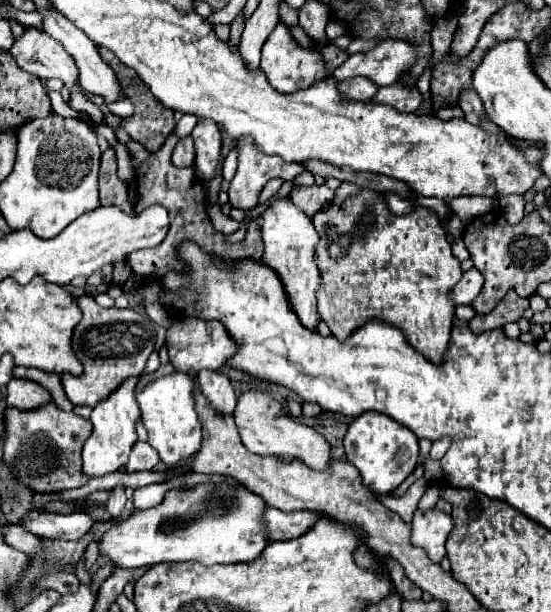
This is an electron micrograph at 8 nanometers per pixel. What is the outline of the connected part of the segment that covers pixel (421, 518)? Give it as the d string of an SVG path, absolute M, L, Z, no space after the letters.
M435 509L415 511L415 517L411 521L411 543L425 549L427 557L433 563L441 563L441 559L447 555L445 539L451 529L453 521L449 515Z

